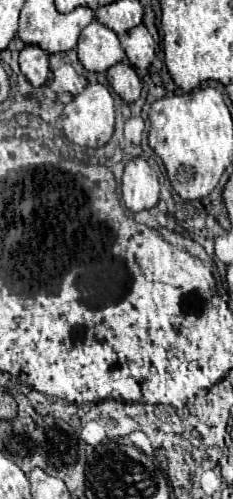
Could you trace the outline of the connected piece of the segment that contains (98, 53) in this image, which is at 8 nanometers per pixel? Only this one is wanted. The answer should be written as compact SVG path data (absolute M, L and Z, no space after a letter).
M93 20L81 30L77 56L79 62L85 66L85 70L107 72L113 64L125 58L125 52L119 44L117 34L99 24L97 20Z

